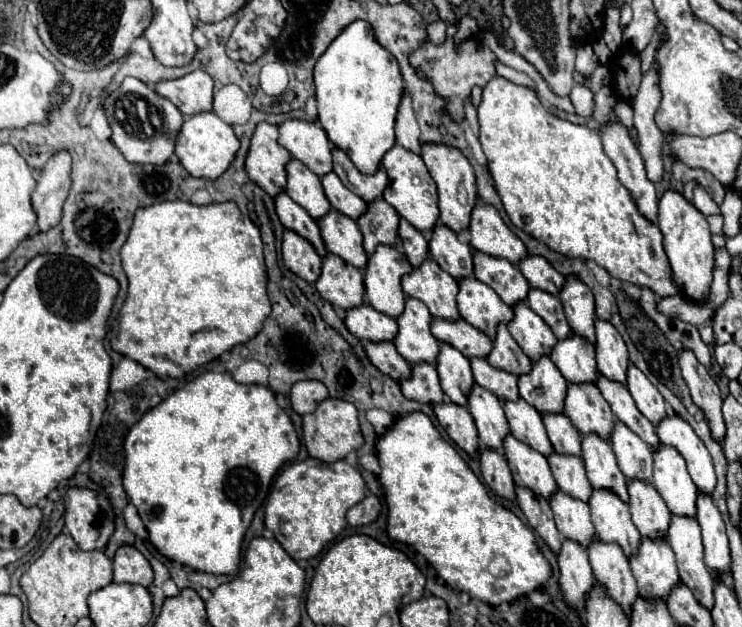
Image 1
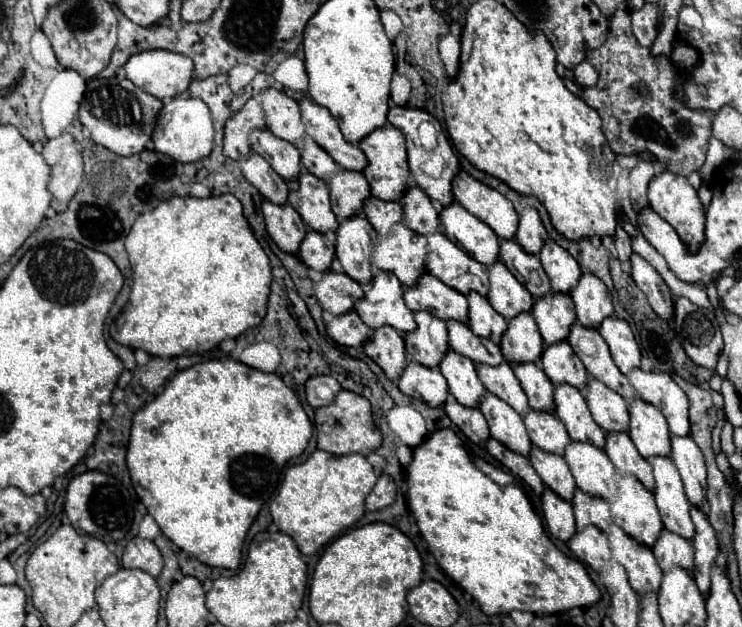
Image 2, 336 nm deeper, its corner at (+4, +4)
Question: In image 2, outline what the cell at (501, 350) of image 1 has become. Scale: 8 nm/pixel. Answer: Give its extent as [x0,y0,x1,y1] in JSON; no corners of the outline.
[466,291,508,343]

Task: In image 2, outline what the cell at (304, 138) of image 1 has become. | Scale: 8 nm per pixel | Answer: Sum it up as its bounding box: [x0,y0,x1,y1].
[258,89,304,145]

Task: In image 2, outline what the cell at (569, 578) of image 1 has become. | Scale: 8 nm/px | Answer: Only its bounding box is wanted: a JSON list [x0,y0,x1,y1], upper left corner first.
[542,489,576,541]

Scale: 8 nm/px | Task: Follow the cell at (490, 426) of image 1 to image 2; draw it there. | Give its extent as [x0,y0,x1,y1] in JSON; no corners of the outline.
[440,349,486,407]

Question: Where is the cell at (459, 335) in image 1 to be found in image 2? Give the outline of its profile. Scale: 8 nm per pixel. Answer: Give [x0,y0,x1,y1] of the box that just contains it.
[404,273,468,319]

